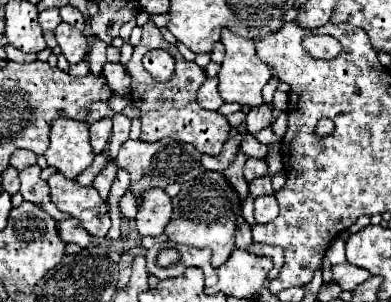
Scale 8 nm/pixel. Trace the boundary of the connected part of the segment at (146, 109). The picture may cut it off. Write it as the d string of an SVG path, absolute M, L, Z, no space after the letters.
M148 22L142 26L142 40L136 48L133 48L132 58L126 64L126 70L132 78L130 96L132 96L134 106L140 110L140 122L142 122L140 140L158 142L162 138L172 138L178 142L194 144L202 154L218 156L222 152L224 142L228 140L230 126L222 114L204 110L196 102L200 84L206 80L204 70L200 66L196 66L194 62L186 62L184 58L178 60L178 56L176 56L176 74L172 74L172 78L168 82L156 82L142 66L142 58L149 50L158 48L170 52L170 44L162 38L160 30L152 22Z

